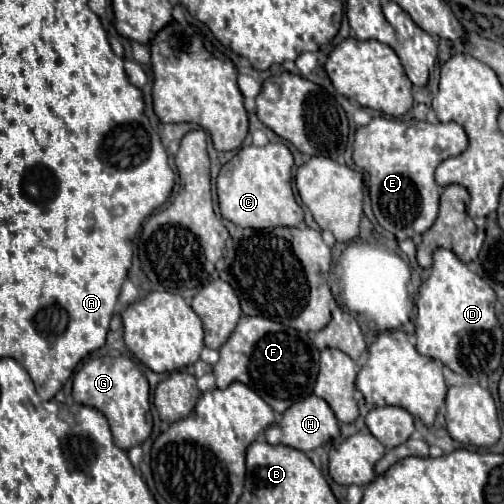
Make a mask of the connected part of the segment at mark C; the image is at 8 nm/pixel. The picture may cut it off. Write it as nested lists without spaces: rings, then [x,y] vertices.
[[[269,142],[263,148],[243,146],[219,172],[217,196],[221,216],[241,228],[295,228],[303,222],[303,208],[297,204],[291,184],[293,154],[283,142]]]

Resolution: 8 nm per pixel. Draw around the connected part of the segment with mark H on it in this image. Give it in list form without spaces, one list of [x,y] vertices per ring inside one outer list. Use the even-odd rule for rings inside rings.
[[[315,394],[305,398],[305,402],[297,402],[297,406],[291,406],[281,416],[279,424],[273,424],[265,430],[265,438],[269,444],[283,444],[283,446],[291,446],[291,448],[301,450],[301,452],[315,450],[315,448],[339,438],[339,434],[341,434],[339,422],[337,422],[333,410],[329,408],[329,404],[323,398],[317,398]]]

